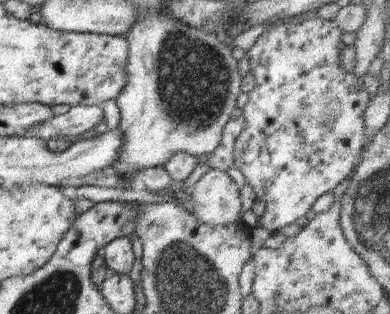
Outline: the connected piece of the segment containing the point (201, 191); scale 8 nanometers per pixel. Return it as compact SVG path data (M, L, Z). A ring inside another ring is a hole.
M211 169L192 188L190 212L206 226L228 226L240 223L242 202L240 190L227 172Z

